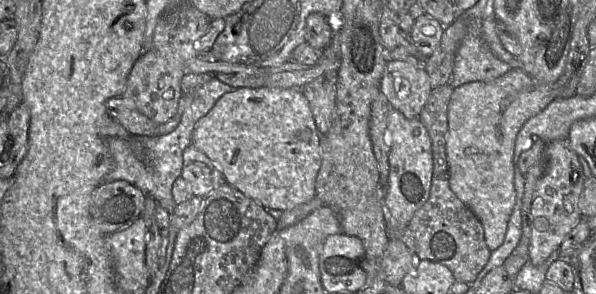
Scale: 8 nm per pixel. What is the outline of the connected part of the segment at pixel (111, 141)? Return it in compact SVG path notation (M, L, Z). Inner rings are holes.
M211 79L194 90L194 100L182 115L178 126L166 135L134 136L133 141L120 138L106 138L105 143L113 160L113 166L104 178L104 182L125 180L151 196L157 204L172 213L175 202L172 186L181 176L183 167L183 152L192 144L192 135L198 121L215 105L217 100L233 88L218 79ZM142 154L145 159L143 159Z

